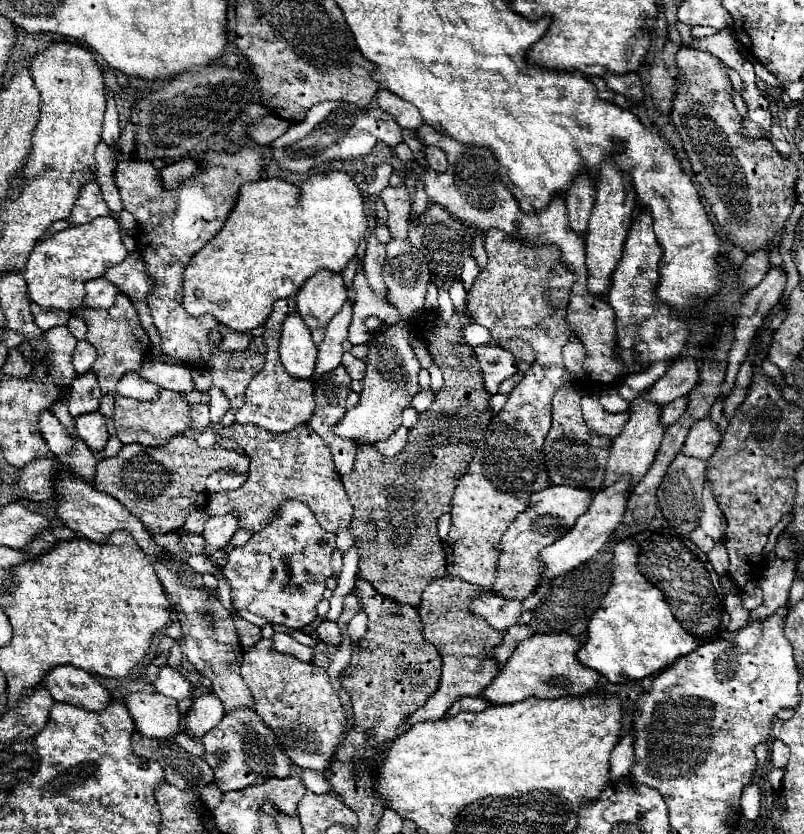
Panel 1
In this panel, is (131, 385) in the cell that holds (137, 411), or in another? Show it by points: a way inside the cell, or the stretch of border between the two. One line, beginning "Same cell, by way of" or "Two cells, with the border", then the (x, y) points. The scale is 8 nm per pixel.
Two cells, with the border (119, 395), (123, 395), (128, 398), (133, 398), (134, 400), (139, 400), (140, 402), (155, 402), (158, 399), (159, 391), (161, 389)

